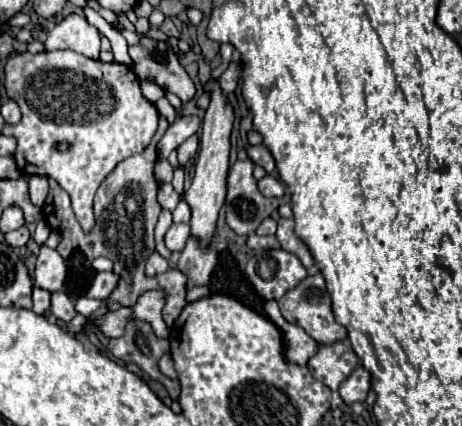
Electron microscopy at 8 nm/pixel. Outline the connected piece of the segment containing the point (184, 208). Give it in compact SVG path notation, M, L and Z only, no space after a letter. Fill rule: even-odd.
M181 199L179 205L177 205L177 209L173 211L173 221L175 223L189 223L189 219L191 219L191 209L189 209L187 201Z

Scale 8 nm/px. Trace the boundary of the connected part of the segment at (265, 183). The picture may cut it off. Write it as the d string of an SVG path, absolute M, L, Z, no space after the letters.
M265 175L261 181L259 181L259 189L265 197L281 197L285 193L285 185L273 177L273 175Z

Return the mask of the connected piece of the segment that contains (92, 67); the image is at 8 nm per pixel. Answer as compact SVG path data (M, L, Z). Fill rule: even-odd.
M43 51L37 55L17 53L7 59L5 65L5 89L7 95L17 101L21 109L21 121L13 127L5 125L3 133L13 135L17 139L17 149L13 159L17 169L25 175L53 177L71 197L73 211L85 231L93 227L93 197L99 183L109 175L109 171L125 157L141 153L157 131L159 113L153 103L149 103L141 95L139 77L135 77L133 69L121 63L103 63L97 59L83 57L75 51ZM57 141L69 141L73 149L67 153L59 153L53 149Z

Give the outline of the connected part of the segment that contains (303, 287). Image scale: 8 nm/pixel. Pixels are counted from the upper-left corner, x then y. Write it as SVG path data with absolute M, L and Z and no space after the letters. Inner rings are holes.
M319 271L315 275L307 275L295 289L287 291L277 303L279 303L281 315L289 323L303 327L305 333L309 337L313 337L319 345L333 345L335 341L345 341L347 339L347 331L333 317L333 311L331 311L331 295L329 295L329 291L325 287L325 279L323 279L323 275Z

